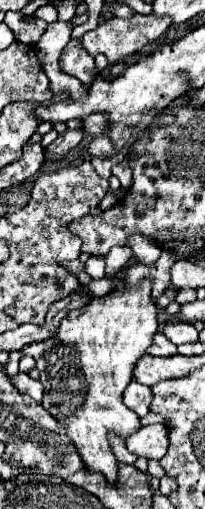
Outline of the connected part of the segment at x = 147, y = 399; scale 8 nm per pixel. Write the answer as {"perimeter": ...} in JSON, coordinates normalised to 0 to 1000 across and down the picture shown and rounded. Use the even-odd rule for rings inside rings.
{"perimeter":[[[644,747],[624,754],[624,762],[605,766],[605,790],[683,821],[702,821],[722,813],[722,798],[741,790],[741,766],[732,766],[732,758],[702,758],[702,754],[673,754],[673,747]]]}

